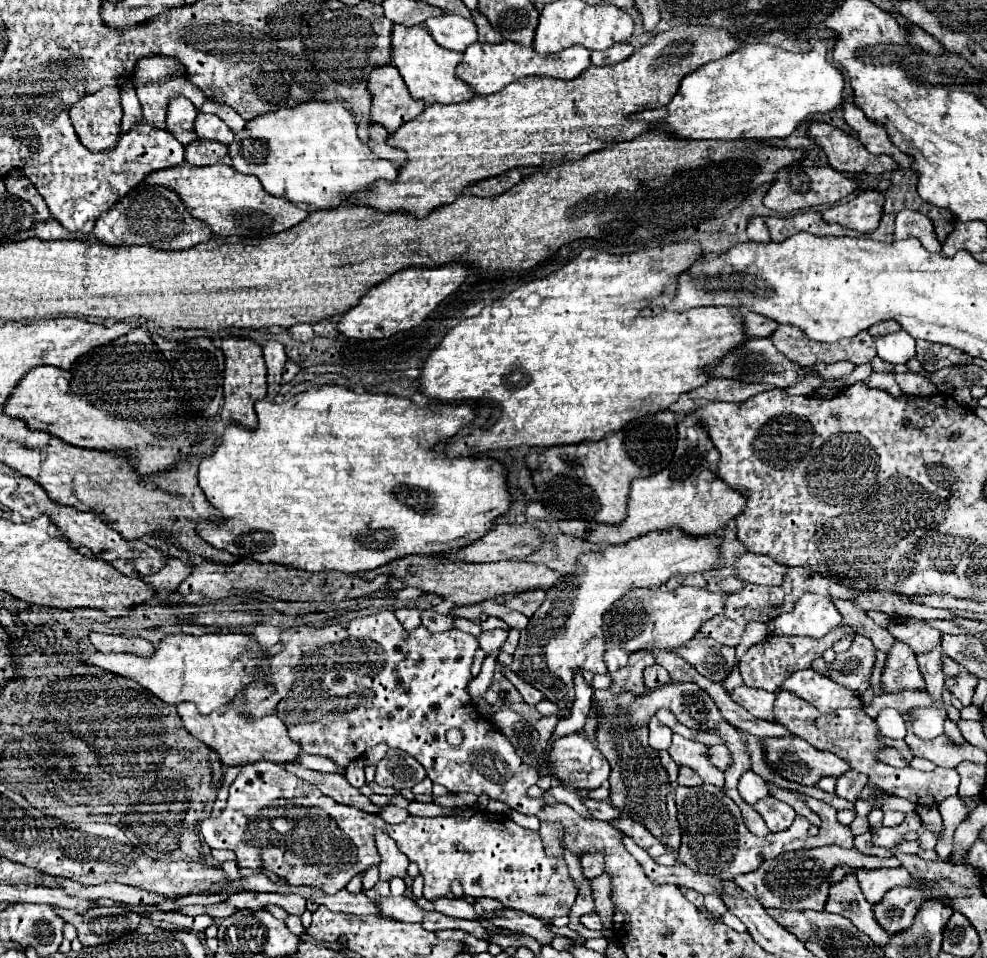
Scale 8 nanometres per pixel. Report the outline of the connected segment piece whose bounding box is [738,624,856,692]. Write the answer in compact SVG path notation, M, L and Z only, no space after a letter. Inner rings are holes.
M840 624L836 628L832 628L822 640L814 640L814 638L804 638L804 636L766 636L766 640L750 646L746 650L746 654L740 658L738 662L738 668L740 668L740 674L744 678L744 684L750 686L750 688L762 688L762 690L768 690L768 692L778 692L784 684L786 678L790 678L790 674L798 672L798 670L804 670L804 668L810 668L812 660L820 658L824 654L824 650L832 648L840 638L844 636L854 636L856 630L846 626L846 624Z

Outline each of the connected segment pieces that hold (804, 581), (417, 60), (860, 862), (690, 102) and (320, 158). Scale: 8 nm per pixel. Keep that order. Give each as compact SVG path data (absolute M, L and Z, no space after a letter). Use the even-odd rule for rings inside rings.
M794 566L794 568L788 568L784 580L780 586L760 586L760 584L746 584L742 590L738 592L730 592L726 594L726 600L724 600L724 614L718 614L718 616L712 616L710 620L706 620L706 624L702 624L700 628L700 636L706 636L706 638L718 638L722 640L720 644L726 644L726 646L736 646L742 638L742 632L746 628L748 622L752 620L760 620L760 622L768 622L776 616L780 616L782 612L790 612L796 604L796 600L804 594L804 592L818 592L822 596L830 596L830 598L842 598L842 600L854 600L854 596L858 594L856 590L850 590L834 580L828 580L824 578L822 574L810 570L810 568L802 568L802 566Z
M394 24L392 30L392 64L398 68L402 74L410 94L418 100L424 100L426 104L452 104L452 102L464 102L470 98L476 98L478 94L456 76L456 66L460 64L462 54L454 50L446 50L438 46L428 30L420 26L400 26Z
M822 846L822 848L804 848L780 854L778 858L766 860L758 870L750 874L742 874L736 880L740 888L746 888L764 908L788 908L788 910L824 910L826 892L830 888L830 872L834 866L846 864L852 868L880 868L880 866L900 866L898 860L892 858L876 858L858 852L856 848L840 848L840 846Z
M826 38L818 40L812 50L808 52L786 52L772 44L746 44L734 50L732 54L714 60L712 64L704 64L702 68L690 72L682 84L678 94L670 100L668 106L646 110L638 114L644 120L660 120L660 128L672 132L680 138L708 138L708 140L736 140L736 138L756 138L756 140L770 140L770 138L788 138L808 116L826 114L840 106L844 78L842 72L828 62L826 56L828 44Z
M306 102L294 108L282 108L278 112L268 112L258 116L240 130L230 144L230 164L242 174L252 174L260 180L262 188L272 196L282 196L294 204L306 204L314 210L326 210L340 206L346 198L358 192L370 190L376 180L394 182L398 178L398 168L392 160L382 160L358 138L352 114L342 104L320 104Z

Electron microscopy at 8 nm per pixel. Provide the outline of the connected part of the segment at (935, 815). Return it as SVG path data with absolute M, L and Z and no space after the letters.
M918 805L916 812L920 814L922 824L926 824L930 830L934 830L934 832L938 832L938 834L940 834L940 830L942 830L942 818L940 818L940 812L938 812L937 807Z

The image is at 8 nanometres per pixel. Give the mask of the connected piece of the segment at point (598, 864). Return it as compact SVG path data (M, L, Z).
M590 852L590 854L584 854L582 856L582 870L584 870L584 876L586 878L596 878L604 872L604 856L602 852Z

